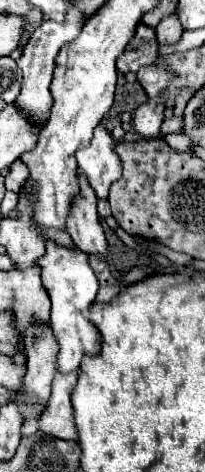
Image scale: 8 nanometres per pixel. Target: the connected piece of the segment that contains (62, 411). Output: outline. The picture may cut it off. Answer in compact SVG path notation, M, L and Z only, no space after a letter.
M63 372L55 374L53 392L47 402L47 410L41 416L39 430L63 440L77 440L77 428L73 422L73 406L71 406L71 392L77 384L77 374L63 376Z

